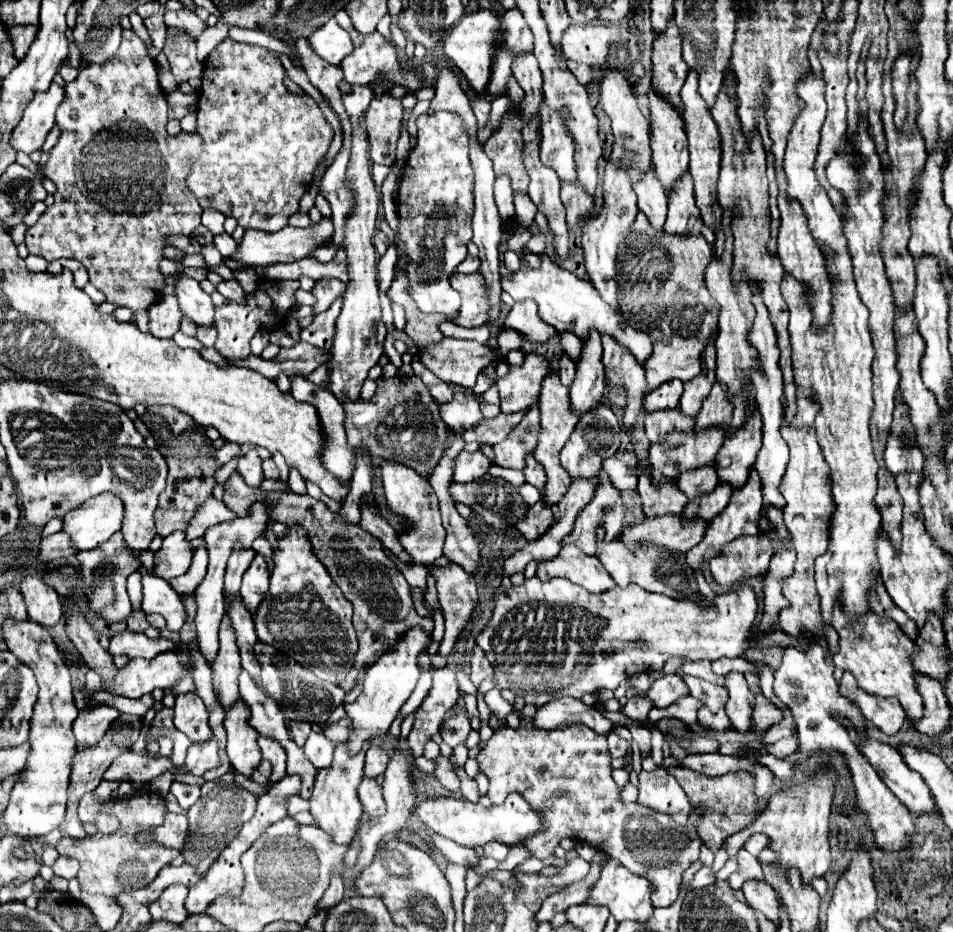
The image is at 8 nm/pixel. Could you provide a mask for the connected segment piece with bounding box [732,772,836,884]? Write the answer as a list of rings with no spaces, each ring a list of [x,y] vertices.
[[[824,772],[818,778],[796,784],[786,790],[776,792],[762,816],[752,824],[740,830],[732,840],[748,840],[752,834],[762,832],[770,838],[770,850],[778,854],[774,865],[786,870],[796,868],[804,884],[810,884],[814,878],[822,878],[830,870],[830,844],[828,844],[828,816],[834,794],[834,772]]]

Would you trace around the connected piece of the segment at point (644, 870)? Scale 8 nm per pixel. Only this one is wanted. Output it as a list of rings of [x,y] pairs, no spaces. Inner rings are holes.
[[[524,718],[518,730],[504,726],[494,732],[480,750],[478,764],[490,780],[488,796],[492,804],[504,802],[510,792],[518,792],[544,820],[546,830],[518,842],[526,846],[534,858],[542,860],[554,854],[562,838],[580,840],[616,858],[632,874],[648,878],[648,882],[652,882],[652,904],[656,908],[668,908],[676,902],[682,872],[690,868],[700,854],[702,840],[696,834],[696,822],[700,822],[704,806],[692,806],[688,822],[676,826],[668,816],[660,816],[652,810],[644,812],[642,808],[634,808],[634,802],[624,802],[612,778],[614,768],[606,736],[582,724],[562,726],[560,730],[540,730],[532,718]],[[650,816],[654,824],[648,824]]]

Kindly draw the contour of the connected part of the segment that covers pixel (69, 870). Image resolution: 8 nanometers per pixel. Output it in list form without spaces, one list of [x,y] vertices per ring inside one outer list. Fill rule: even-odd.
[[[60,856],[60,858],[56,860],[56,864],[52,866],[52,870],[54,870],[56,876],[62,876],[62,878],[66,878],[66,880],[72,880],[72,878],[76,878],[76,874],[78,874],[78,862],[76,862],[74,858],[64,858],[64,856]]]

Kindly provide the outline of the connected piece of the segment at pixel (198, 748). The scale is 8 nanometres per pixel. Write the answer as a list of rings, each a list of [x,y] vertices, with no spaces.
[[[212,736],[208,742],[192,744],[188,748],[188,756],[186,756],[186,762],[182,766],[182,772],[190,772],[194,776],[202,776],[208,770],[214,770],[218,766],[220,766],[218,742],[216,742],[216,736]]]

